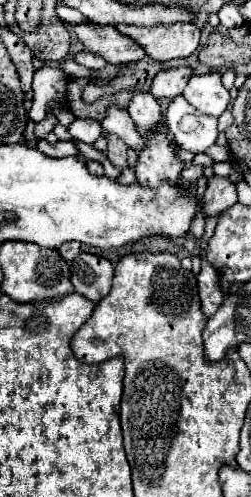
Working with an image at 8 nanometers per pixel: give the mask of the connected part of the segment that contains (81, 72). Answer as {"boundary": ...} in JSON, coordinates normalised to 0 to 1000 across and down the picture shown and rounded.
{"boundary":[[[295,121],[251,123],[235,133],[271,153],[375,157],[378,141],[363,141],[307,129]]]}

